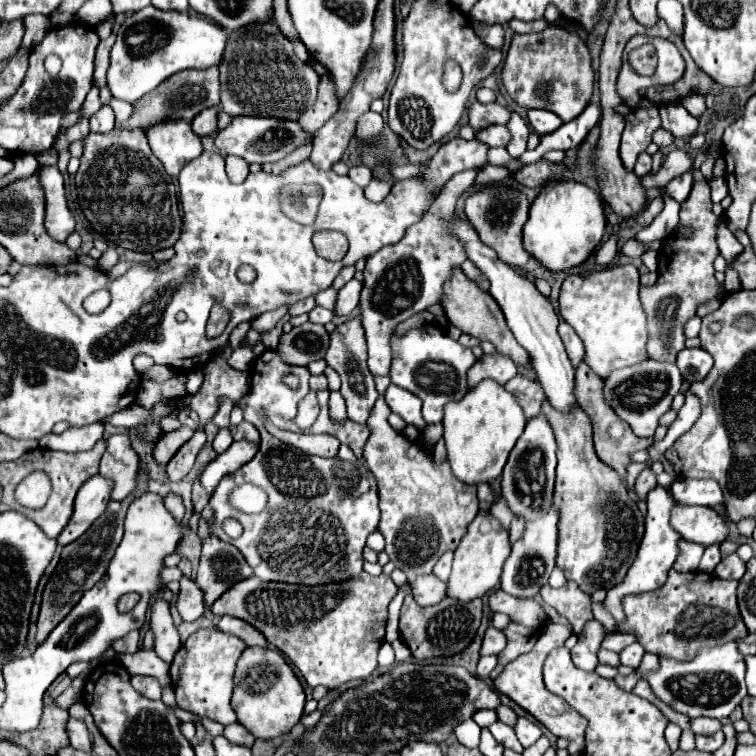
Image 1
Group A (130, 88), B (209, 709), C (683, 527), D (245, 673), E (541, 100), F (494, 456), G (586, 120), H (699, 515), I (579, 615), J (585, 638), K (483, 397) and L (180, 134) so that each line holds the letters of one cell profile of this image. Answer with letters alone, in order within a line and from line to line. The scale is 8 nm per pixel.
A
B
C H
D
E
F K
G
I
J
L

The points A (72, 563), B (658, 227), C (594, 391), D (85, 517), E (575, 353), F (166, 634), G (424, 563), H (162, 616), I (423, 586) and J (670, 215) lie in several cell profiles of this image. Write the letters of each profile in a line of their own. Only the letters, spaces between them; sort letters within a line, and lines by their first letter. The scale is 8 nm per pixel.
A
B J
C
D
E
F H
G
I

